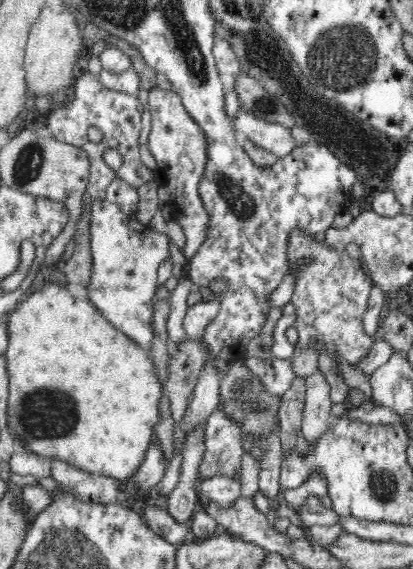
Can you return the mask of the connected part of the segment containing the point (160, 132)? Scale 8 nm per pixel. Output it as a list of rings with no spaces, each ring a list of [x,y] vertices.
[[[154,87],[149,90],[148,104],[151,114],[151,130],[148,135],[148,148],[156,160],[155,180],[167,186],[170,192],[169,204],[173,220],[181,226],[186,243],[181,249],[184,258],[189,260],[199,250],[204,241],[204,230],[208,225],[208,214],[203,208],[199,196],[199,181],[206,165],[206,136],[203,128],[187,114],[181,97],[175,90],[163,90]]]

